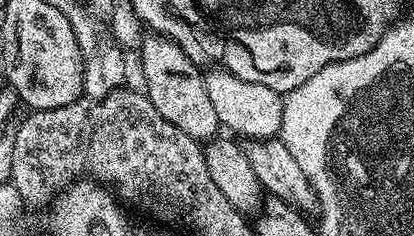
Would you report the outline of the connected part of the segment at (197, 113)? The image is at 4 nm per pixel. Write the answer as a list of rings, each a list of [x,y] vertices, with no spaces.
[[[149,35],[144,38],[139,50],[141,73],[145,76],[143,92],[155,103],[155,111],[175,123],[179,131],[191,135],[198,143],[204,143],[218,136],[219,122],[215,107],[207,95],[204,76],[197,74],[197,65],[168,36]]]

